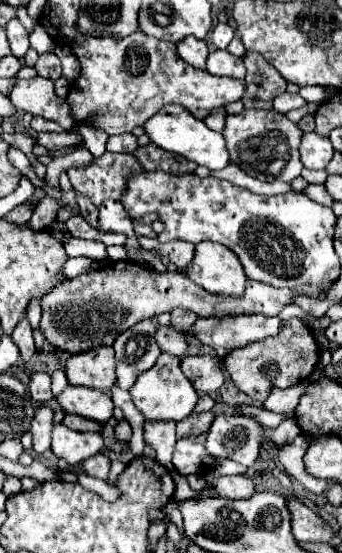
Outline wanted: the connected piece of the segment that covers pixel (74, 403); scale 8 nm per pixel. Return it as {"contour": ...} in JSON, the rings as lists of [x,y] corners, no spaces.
{"contour":[[[69,385],[57,397],[57,403],[65,409],[65,413],[75,413],[99,423],[105,423],[113,417],[113,401],[105,391]]]}

